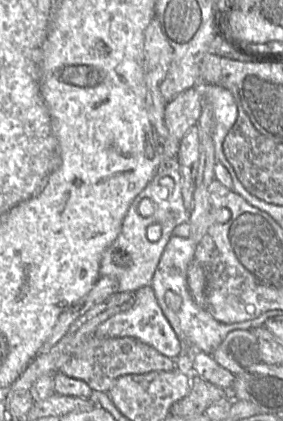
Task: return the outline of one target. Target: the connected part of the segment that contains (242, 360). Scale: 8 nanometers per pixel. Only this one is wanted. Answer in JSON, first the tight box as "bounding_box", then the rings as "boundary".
{"bounding_box":[213,330,260,376],"boundary":[[[234,330],[227,334],[213,356],[236,376],[260,362],[258,339],[250,330]]]}

